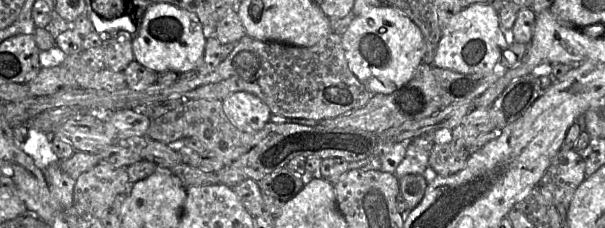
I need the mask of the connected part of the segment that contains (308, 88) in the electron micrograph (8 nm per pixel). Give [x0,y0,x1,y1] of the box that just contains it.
[159,32,373,122]

